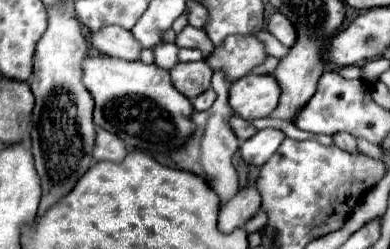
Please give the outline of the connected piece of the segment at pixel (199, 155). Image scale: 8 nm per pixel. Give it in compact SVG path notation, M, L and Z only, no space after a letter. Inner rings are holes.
M225 72L213 74L213 90L217 94L215 104L209 110L193 114L193 120L197 124L195 136L189 140L189 144L185 144L181 150L177 150L171 156L181 170L189 170L189 172L205 178L205 182L219 194L221 204L227 202L231 196L235 196L235 192L239 190L237 172L233 168L233 154L237 154L237 150L239 150L239 138L235 136L231 124L229 124L229 120L235 116L233 108L229 106L229 86L231 86L231 82L227 80Z

